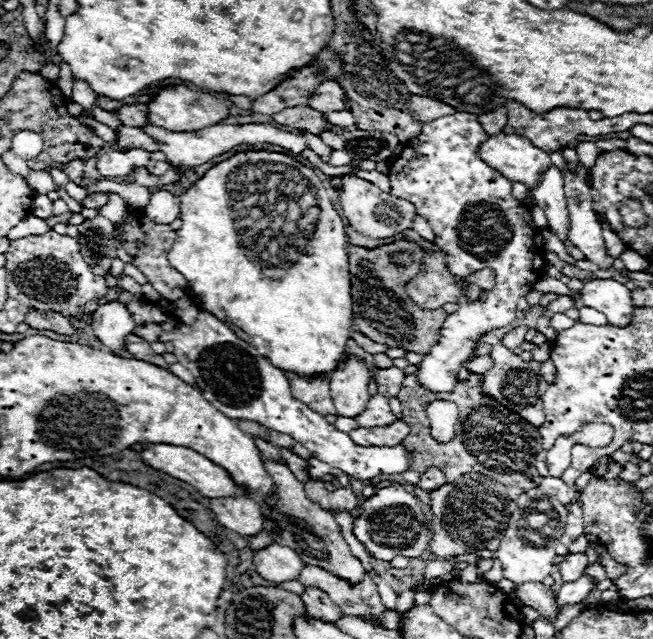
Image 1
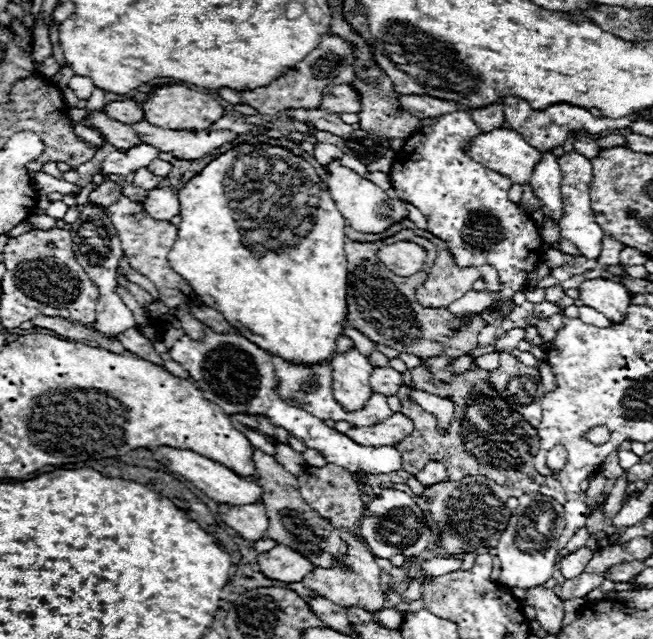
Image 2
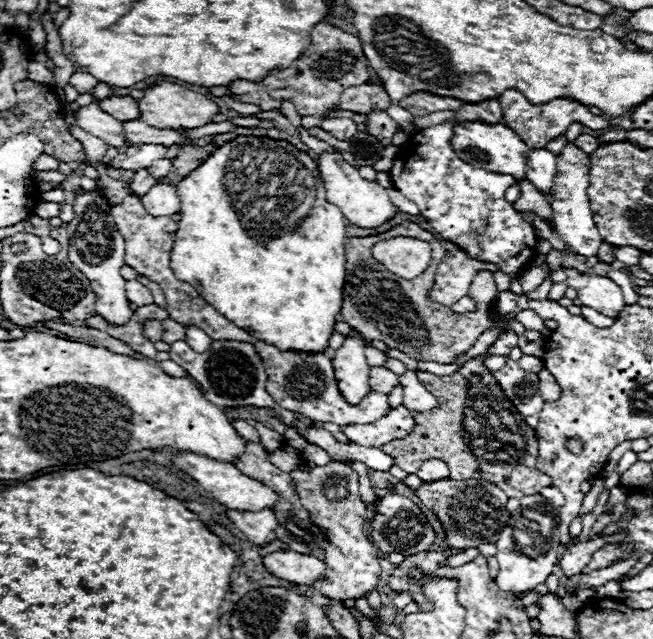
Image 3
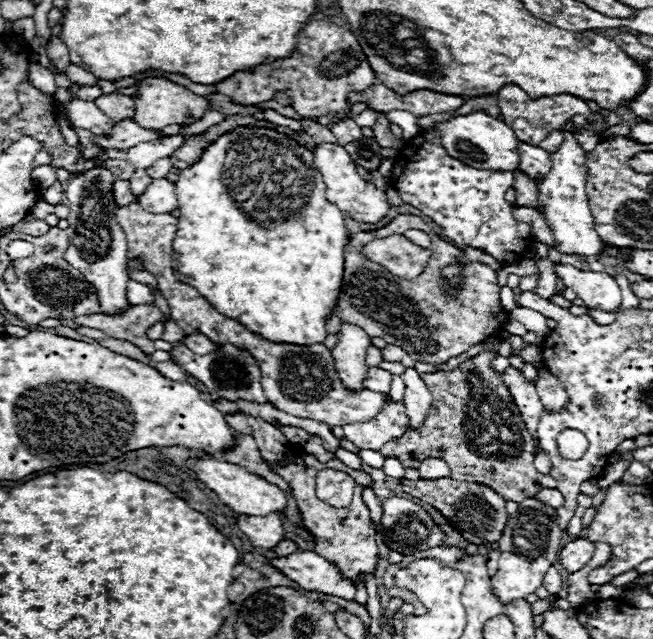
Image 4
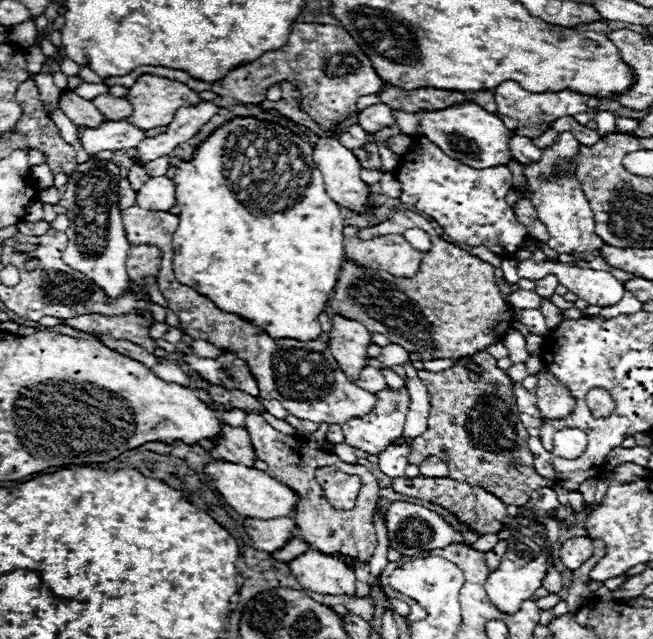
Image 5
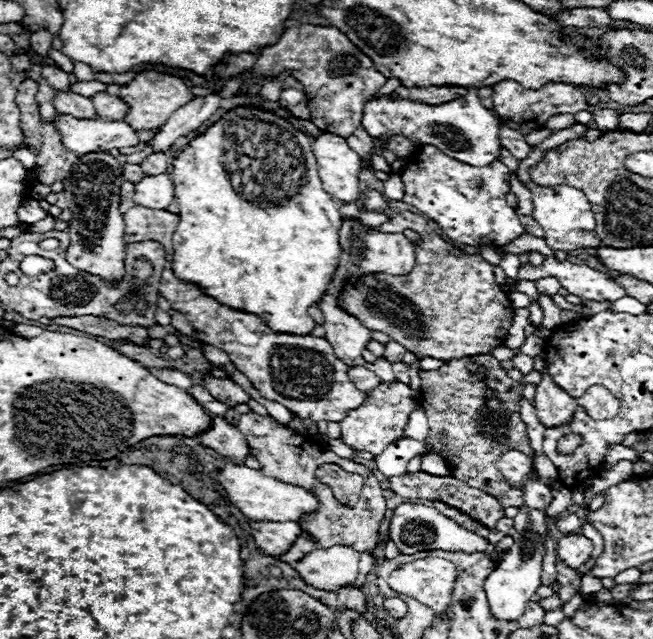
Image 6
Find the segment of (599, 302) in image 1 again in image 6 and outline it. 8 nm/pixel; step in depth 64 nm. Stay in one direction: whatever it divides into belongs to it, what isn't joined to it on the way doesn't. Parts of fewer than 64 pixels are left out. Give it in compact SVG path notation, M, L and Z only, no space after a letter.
M546 258L542 266L536 268L532 264L522 264L518 270L520 280L538 280L544 276L556 276L570 294L576 294L582 300L614 302L626 294L624 288L620 288L620 284L610 276L604 276L604 272L582 264L560 262L556 258Z

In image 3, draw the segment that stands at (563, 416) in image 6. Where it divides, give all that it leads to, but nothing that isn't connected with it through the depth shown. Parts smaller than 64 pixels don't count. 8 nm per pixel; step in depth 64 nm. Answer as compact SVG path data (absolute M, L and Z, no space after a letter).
M542 368L538 372L538 378L540 378L540 394L542 394L542 398L544 400L556 400L560 396L560 386L554 380L554 376L546 368Z

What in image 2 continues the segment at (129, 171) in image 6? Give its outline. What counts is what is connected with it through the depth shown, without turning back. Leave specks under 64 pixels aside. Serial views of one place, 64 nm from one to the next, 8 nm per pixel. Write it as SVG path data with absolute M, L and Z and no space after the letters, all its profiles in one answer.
M138 168L138 170L134 172L132 184L134 184L134 186L140 186L140 188L144 188L144 190L152 190L152 188L156 188L162 180L164 180L162 176L154 176L154 174L148 172L146 168Z

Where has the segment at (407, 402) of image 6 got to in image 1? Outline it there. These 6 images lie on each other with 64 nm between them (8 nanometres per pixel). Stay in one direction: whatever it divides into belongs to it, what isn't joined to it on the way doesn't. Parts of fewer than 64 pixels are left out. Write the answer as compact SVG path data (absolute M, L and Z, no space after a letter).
M396 420L386 428L356 428L350 432L350 438L360 446L398 446L408 436L408 432L410 426L402 420Z

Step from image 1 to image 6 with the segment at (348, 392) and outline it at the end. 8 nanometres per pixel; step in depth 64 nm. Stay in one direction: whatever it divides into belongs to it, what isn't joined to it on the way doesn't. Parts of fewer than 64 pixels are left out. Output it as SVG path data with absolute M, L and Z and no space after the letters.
M330 294L322 296L318 308L324 312L324 330L326 340L332 344L334 354L344 360L348 368L354 366L354 360L362 356L366 344L372 340L372 332L354 316L348 316Z

